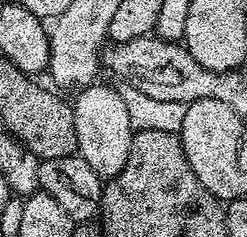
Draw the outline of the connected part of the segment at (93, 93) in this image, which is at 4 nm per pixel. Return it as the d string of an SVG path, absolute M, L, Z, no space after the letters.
M95 82L78 91L79 96L73 102L74 124L77 129L78 155L99 177L110 180L125 166L135 129L131 125L129 112L120 91L116 87L113 89L100 84Z

